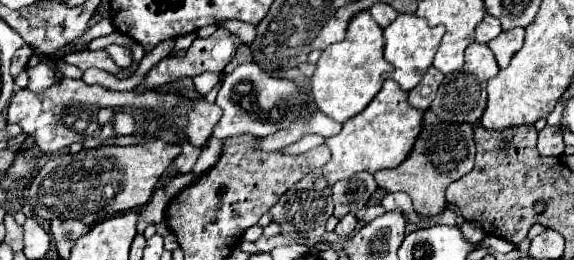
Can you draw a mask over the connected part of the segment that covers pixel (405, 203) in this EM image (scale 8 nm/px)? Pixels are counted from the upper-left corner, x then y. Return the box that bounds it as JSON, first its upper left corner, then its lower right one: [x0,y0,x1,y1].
[381,192,429,224]

